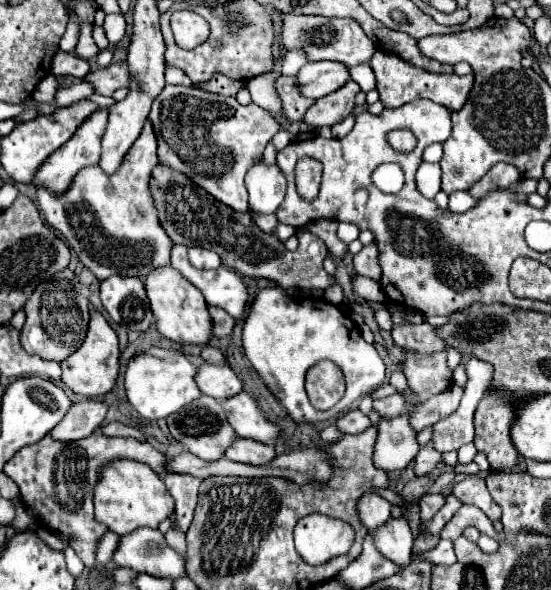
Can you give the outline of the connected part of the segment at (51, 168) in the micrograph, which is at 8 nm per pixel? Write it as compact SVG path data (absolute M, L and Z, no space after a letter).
M102 108L102 110L94 112L94 114L78 128L78 132L68 140L68 144L60 146L56 152L52 152L52 156L48 156L48 160L44 160L44 164L38 168L36 176L32 178L32 184L34 184L36 188L46 188L46 190L50 190L50 192L56 194L56 196L64 194L64 192L70 188L76 172L80 172L80 170L86 168L86 166L96 166L96 164L98 164L98 160L100 160L100 150L102 150L100 142L102 142L102 136L104 136L106 122L108 122L108 110Z

